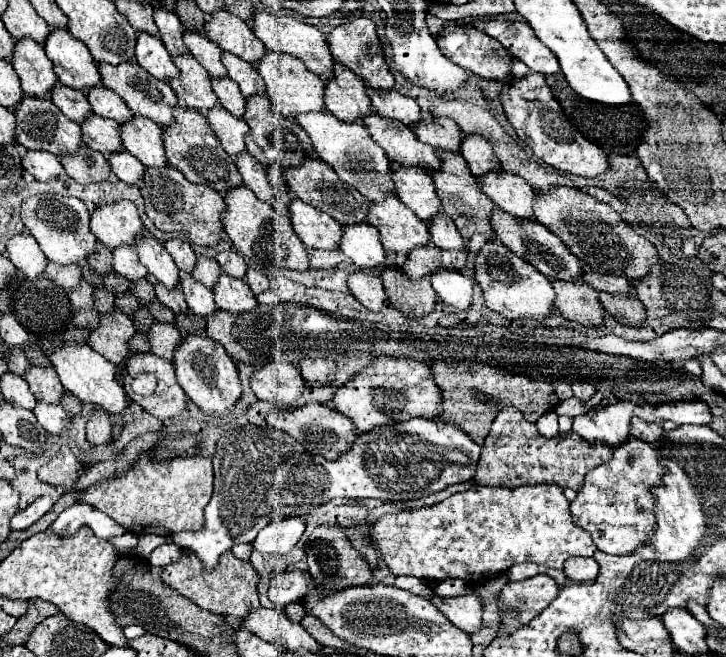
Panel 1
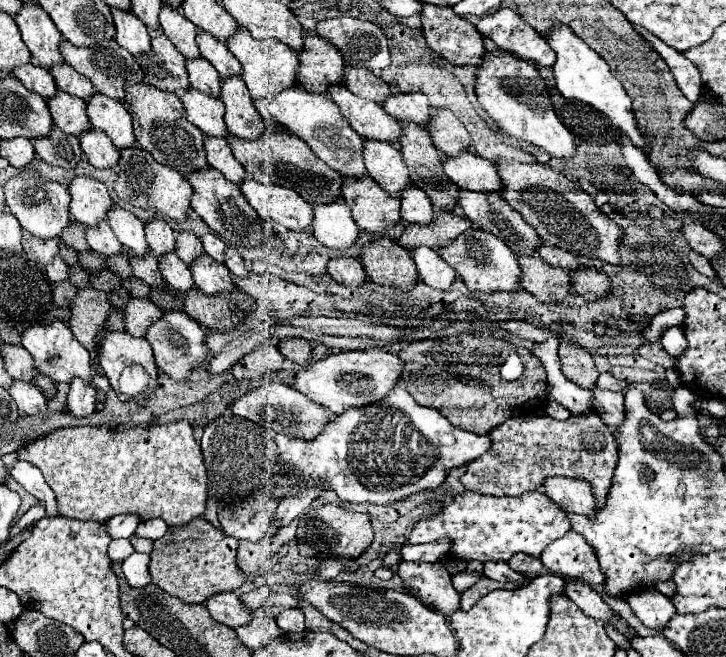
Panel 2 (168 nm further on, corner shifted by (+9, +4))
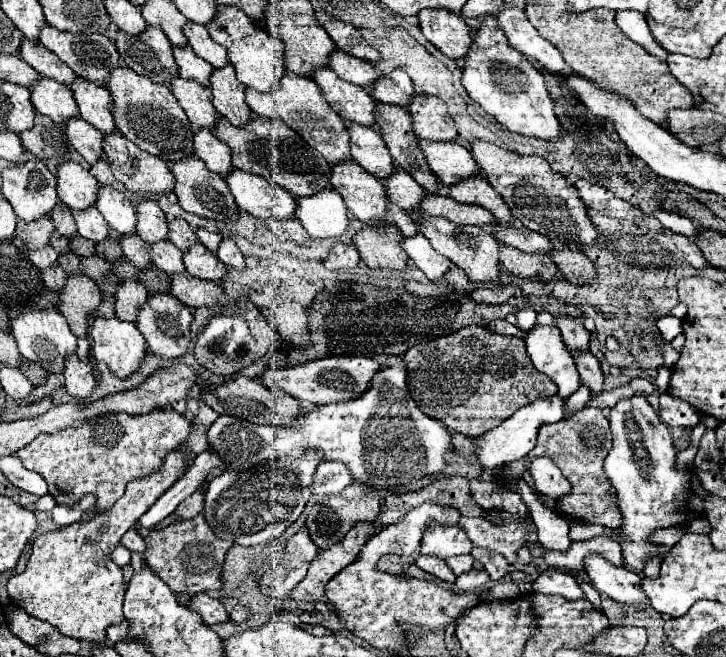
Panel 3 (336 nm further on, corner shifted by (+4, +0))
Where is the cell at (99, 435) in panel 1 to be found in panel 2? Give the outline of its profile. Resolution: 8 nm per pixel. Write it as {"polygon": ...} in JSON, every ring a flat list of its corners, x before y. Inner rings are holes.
{"polygon":[[73,379,71,389,69,389,69,397,67,397,67,409,69,413,73,413,79,419,89,417,95,411,95,387,85,385,81,379]]}

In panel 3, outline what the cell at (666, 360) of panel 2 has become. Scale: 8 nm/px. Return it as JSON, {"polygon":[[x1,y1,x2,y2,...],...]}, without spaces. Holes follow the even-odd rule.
{"polygon":[[670,314,660,317,660,319,656,321,656,325,662,333,662,338,666,341,671,341,683,333,682,320]]}

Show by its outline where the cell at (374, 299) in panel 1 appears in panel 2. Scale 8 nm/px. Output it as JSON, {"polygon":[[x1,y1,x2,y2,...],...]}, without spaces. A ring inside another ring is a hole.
{"polygon":[[337,257,337,259,331,259,327,271,339,285,349,287,351,291,359,289,367,281,367,275,365,275,365,269,363,269,359,257]]}

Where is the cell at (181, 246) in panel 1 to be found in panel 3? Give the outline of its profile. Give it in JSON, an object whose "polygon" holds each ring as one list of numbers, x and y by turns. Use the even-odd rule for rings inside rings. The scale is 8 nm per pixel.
{"polygon":[[144,199,136,205,136,233,148,243,166,239,166,217,154,199]]}

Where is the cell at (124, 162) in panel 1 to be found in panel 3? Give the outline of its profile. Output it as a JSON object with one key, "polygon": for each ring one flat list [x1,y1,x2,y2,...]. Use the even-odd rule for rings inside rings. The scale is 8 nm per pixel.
{"polygon":[[72,117,64,123,66,137,70,145,88,161,96,163,102,157,102,133,94,129,88,121,80,117]]}

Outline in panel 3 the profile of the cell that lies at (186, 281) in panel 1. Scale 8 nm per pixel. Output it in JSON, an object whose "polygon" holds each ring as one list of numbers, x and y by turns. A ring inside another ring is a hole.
{"polygon":[[168,239,154,243,152,249,150,249,150,257,152,257,152,263,168,275,184,271,182,251,178,247,174,247,174,243,170,243]]}

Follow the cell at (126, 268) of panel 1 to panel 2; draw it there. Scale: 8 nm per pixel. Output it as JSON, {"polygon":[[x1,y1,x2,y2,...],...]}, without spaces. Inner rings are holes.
{"polygon":[[101,221,97,229,87,229,85,239,87,239,89,247,95,253,103,255,103,257,113,257,117,253,123,253,123,247,117,241,117,237,113,235,113,231,111,231,111,227,109,227,107,221]]}

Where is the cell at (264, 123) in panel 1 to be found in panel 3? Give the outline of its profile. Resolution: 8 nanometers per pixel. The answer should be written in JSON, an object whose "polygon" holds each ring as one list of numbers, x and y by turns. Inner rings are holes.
{"polygon":[[230,63,220,69,212,69,210,91,216,111,232,125,244,125,250,119,250,107,244,101,244,87,238,83]]}

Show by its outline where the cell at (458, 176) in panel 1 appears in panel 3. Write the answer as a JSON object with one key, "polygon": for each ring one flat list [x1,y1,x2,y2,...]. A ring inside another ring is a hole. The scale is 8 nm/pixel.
{"polygon":[[376,101,374,115,392,159,402,169,406,169,422,187,434,193,438,179,434,179,434,173,426,167,426,159,422,159,422,151,418,151,416,135,412,133,410,113,404,107]]}

